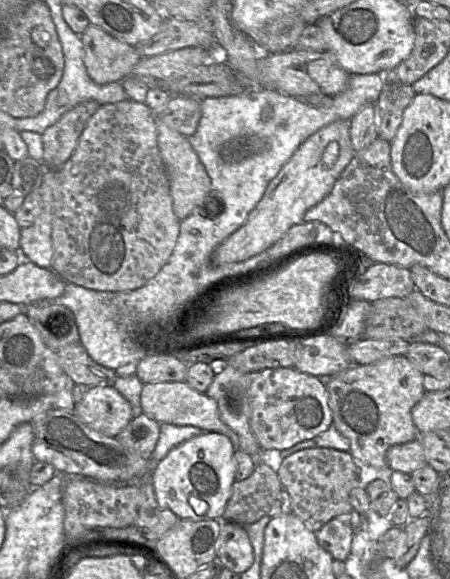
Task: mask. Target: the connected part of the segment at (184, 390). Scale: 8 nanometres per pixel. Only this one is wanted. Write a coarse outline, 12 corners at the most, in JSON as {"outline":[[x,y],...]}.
{"outline":[[185,381],[144,384],[143,412],[159,423],[220,433],[240,450],[217,402]]}

